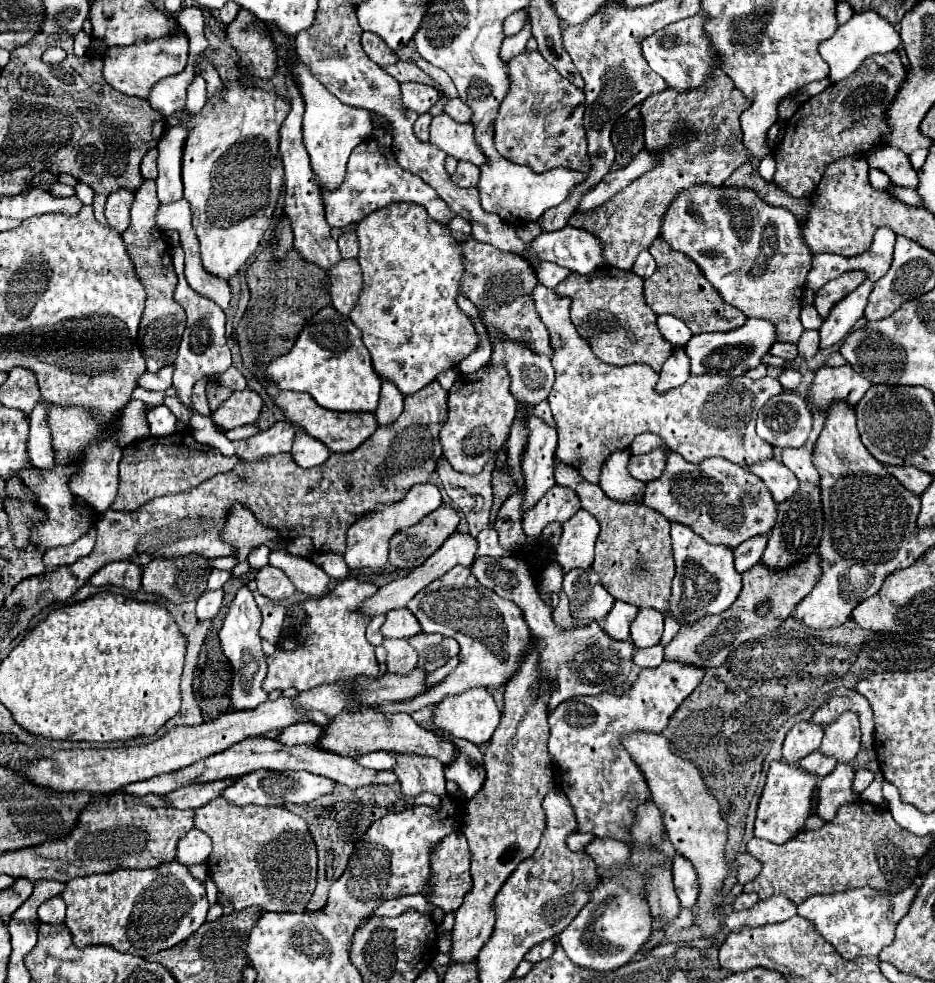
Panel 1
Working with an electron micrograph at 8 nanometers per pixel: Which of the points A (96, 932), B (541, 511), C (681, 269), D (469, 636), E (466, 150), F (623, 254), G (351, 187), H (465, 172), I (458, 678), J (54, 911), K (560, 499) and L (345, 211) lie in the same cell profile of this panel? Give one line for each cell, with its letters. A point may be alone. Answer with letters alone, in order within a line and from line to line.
A
B K
C
D I
E
F
G L
H
J

